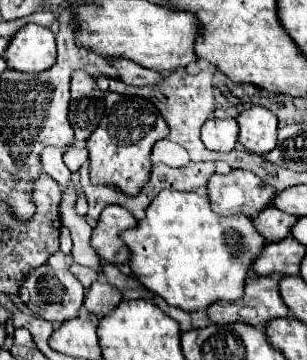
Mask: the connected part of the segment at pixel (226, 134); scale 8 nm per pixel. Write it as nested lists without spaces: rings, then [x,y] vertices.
[[[209,119],[201,127],[201,139],[207,149],[227,153],[239,139],[239,125],[235,119]]]

